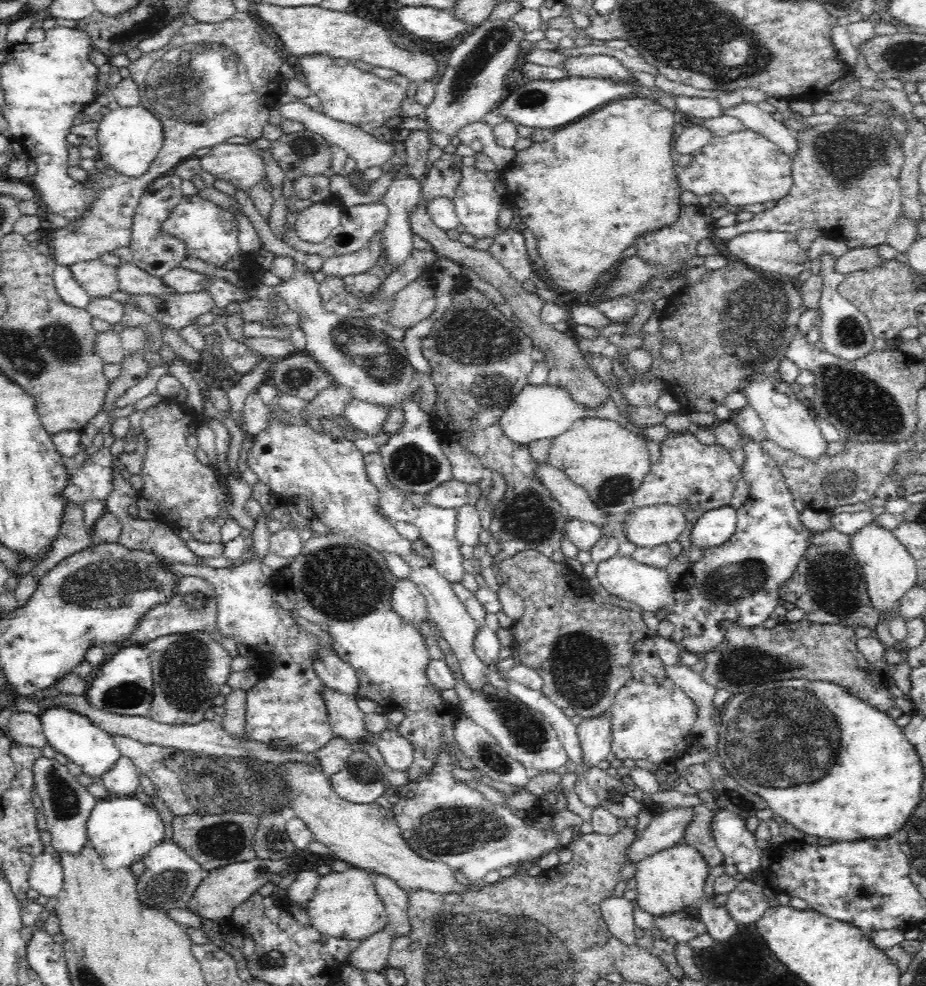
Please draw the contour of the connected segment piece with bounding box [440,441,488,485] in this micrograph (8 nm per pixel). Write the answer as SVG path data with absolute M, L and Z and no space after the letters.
M441 441L440 447L452 465L454 479L468 485L476 484L488 475L481 460L460 443Z

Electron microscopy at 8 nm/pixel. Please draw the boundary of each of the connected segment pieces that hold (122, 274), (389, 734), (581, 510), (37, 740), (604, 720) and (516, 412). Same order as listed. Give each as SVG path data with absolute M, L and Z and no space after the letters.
M123 262L117 267L117 277L119 278L118 290L130 294L153 294L161 295L169 292L169 288L164 284L160 276L152 276L146 271L138 268L133 262Z
M388 729L375 736L375 744L381 752L385 763L394 772L406 772L413 762L413 748L399 731Z
M546 463L534 466L534 474L573 519L591 522L602 528L610 516L598 508L585 488L574 484L559 468Z
M14 712L4 731L14 743L36 748L44 748L47 743L40 716L30 712Z
M611 709L596 719L582 719L577 726L577 735L582 747L582 762L576 767L573 775L584 781L584 776L592 766L598 766L611 752L612 725Z
M548 383L534 386L526 385L504 409L499 419L499 426L504 436L512 442L527 445L535 440L542 440L558 436L566 432L576 420L586 418L590 409L580 406L572 400L570 393L565 388L550 386Z

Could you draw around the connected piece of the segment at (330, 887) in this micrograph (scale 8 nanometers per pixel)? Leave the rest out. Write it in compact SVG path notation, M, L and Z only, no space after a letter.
M352 866L343 872L331 871L319 876L318 886L306 910L316 930L342 940L366 940L387 927L388 922L384 902L377 893L371 873Z

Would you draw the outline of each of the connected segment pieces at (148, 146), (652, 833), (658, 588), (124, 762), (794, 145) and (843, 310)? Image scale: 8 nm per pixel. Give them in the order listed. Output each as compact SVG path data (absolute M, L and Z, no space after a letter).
M145 106L119 107L106 114L99 122L97 140L100 150L99 159L109 167L109 170L116 171L126 178L139 179L150 168L150 164L162 149L164 127Z
M692 807L666 808L656 812L643 835L628 848L626 861L637 864L645 856L680 843L694 818L695 809Z
M619 556L598 564L597 580L599 584L618 599L637 604L642 611L654 613L667 609L675 602L675 586L665 569L652 568L636 563L631 557Z
M120 756L116 764L100 780L108 791L108 796L134 798L138 794L141 773L137 766L125 756Z
M743 102L736 107L728 108L723 115L738 118L745 129L774 142L791 159L798 153L799 147L795 135L786 128L782 120L775 119L771 114L763 112L757 104Z
M824 253L818 259L822 262L820 273L823 278L818 306L818 310L821 311L821 342L824 343L829 354L849 361L868 355L874 349L874 340L876 340L870 331L868 317L838 292L837 284L841 281L842 276L835 271L837 258L832 254Z

